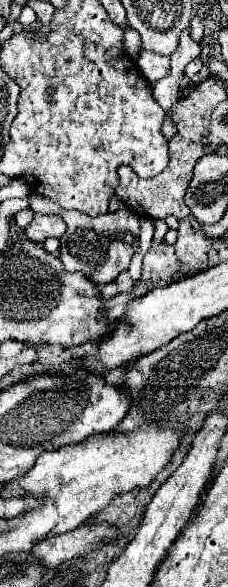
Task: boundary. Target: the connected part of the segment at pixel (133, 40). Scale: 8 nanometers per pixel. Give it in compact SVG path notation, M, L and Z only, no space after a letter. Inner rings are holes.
M126 29L126 35L124 35L124 47L126 47L126 51L128 51L128 55L130 55L132 59L138 57L138 55L136 55L136 51L138 51L138 47L140 47L138 31L134 31L134 29Z

